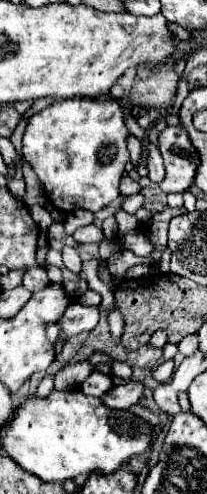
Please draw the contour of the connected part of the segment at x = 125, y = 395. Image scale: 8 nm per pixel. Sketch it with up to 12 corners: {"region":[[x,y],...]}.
{"region":[[127,380],[103,394],[109,408],[127,410],[143,398],[143,382]]}

